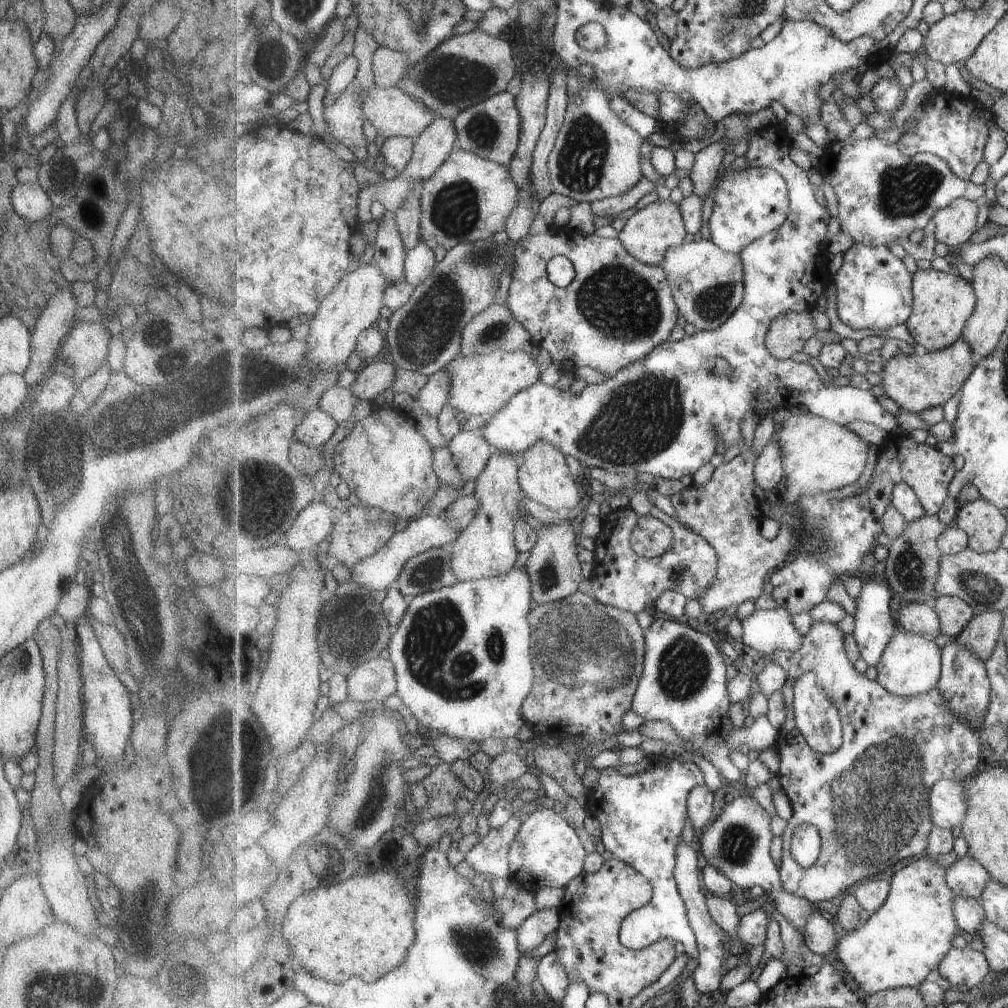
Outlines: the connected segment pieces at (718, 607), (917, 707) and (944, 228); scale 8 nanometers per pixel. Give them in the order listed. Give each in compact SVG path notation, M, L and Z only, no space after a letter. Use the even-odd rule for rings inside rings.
M744 448L742 452L731 459L728 463L721 464L714 469L712 477L703 485L692 484L679 495L672 496L678 519L693 532L701 534L703 538L718 552L720 566L717 578L713 581L712 587L698 600L703 608L705 618L713 619L722 614L729 606L739 606L747 600L754 601L765 592L765 582L769 582L770 575L785 565L787 556L793 550L793 528L786 523L779 526L779 536L775 540L767 540L761 534L761 525L766 518L760 507L760 500L755 496L754 470L757 458L754 456L754 449Z
M815 620L799 650L792 653L775 652L768 657L789 673L787 684L781 690L785 698L787 715L779 729L775 747L780 756L778 775L782 788L791 799L794 813L781 836L783 856L780 875L789 892L830 909L837 898L841 900L842 896L851 892L867 878L890 875L890 868L897 862L913 860L913 856L925 857L925 852L929 854L930 835L936 827L930 804L932 788L943 779L967 782L977 774L977 768L983 760L981 743L984 735L981 729L976 729L973 725L962 721L960 717L956 717L945 706L939 689L909 698L891 694L878 683L877 679L869 680L856 669L854 662L849 660L845 652L843 634L836 623ZM808 672L818 676L820 687L840 710L844 726L844 743L837 752L829 754L815 752L797 728L794 715L794 686ZM803 823L815 825L822 836L820 859L814 867L808 869L794 863L792 853L794 830Z
M958 198L937 211L932 220L938 242L951 248L961 246L973 238L979 228L979 204L968 198Z

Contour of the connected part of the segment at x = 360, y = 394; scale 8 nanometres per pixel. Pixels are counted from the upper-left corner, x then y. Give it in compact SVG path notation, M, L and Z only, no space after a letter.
M375 360L367 365L358 373L353 384L349 386L356 394L359 401L371 401L391 388L396 377L396 368L399 367L395 362L387 360Z

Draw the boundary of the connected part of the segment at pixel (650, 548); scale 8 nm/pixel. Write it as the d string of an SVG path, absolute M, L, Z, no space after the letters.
M651 513L640 517L631 533L632 547L642 557L654 559L669 552L674 545L674 530Z

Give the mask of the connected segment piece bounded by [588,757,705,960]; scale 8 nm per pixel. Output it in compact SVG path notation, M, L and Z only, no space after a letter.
M659 757L646 771L625 775L617 767L599 772L596 785L589 790L591 813L600 823L599 846L644 874L654 886L652 902L624 920L620 941L630 949L642 949L657 940L671 937L683 944L691 958L699 960L696 932L676 879L678 847L688 821L690 792L705 784L699 764L670 762Z

